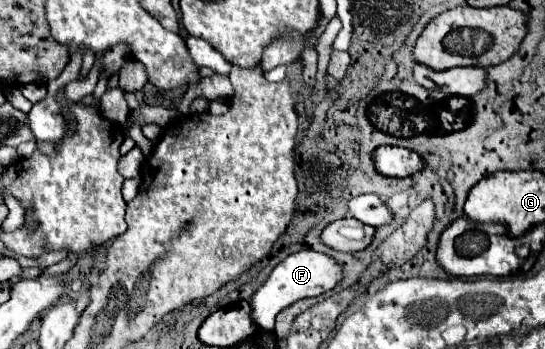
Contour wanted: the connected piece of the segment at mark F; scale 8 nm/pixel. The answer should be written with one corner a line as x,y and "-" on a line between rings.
298,251
290,257
286,257
280,265
274,267
274,271
270,273
270,277
266,279
266,283
252,295
250,305
252,305
252,313
254,313
254,321
270,331
274,327
274,317
288,305
306,299
306,297
318,297
330,289
334,289
340,281
342,281
342,267
338,265
336,259
332,259
326,253
318,253
318,251

